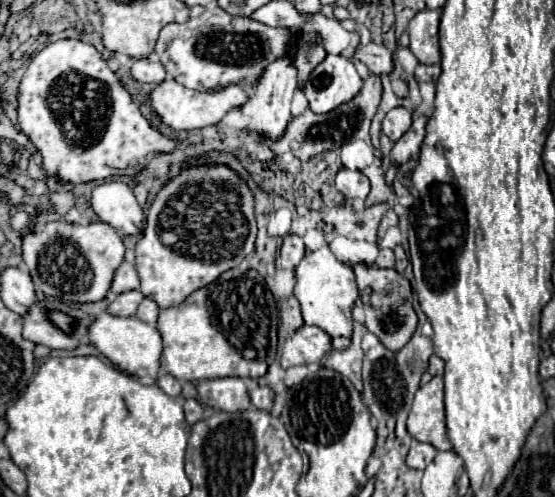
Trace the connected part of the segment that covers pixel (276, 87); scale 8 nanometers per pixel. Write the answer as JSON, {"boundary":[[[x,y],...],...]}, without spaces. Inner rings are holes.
{"boundary":[[[287,54],[279,60],[275,60],[273,64],[269,64],[263,72],[263,76],[259,78],[259,84],[257,88],[251,92],[247,104],[245,104],[245,116],[251,118],[249,122],[249,132],[257,132],[257,134],[267,134],[269,138],[279,138],[289,120],[291,120],[291,110],[289,110],[289,104],[291,104],[291,98],[293,98],[293,92],[297,90],[297,72],[295,72],[295,56],[293,54]]]}

